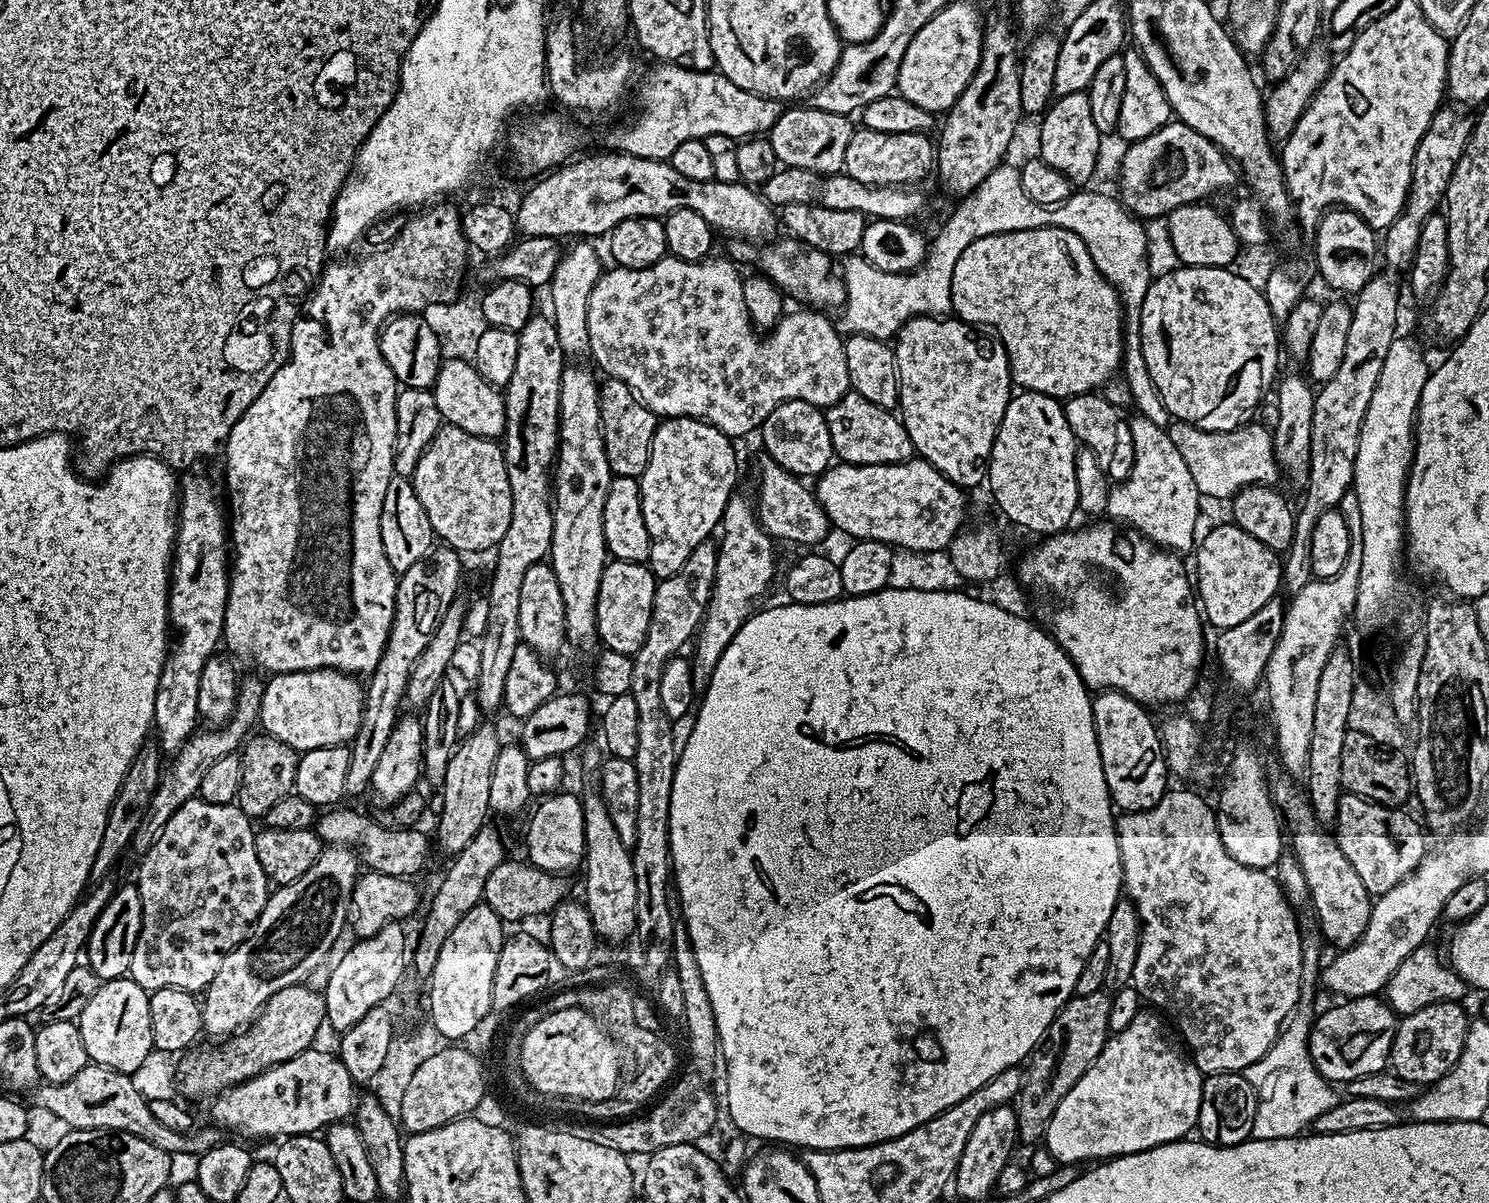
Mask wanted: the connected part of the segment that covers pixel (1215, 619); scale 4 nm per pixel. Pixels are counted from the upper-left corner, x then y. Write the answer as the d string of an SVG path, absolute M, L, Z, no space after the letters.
M1225 522L1220 526L1214 527L1204 538L1197 543L1194 555L1196 554L1196 576L1194 572L1194 578L1196 581L1196 594L1207 623L1212 627L1216 627L1216 630L1223 630L1230 626L1238 626L1239 622L1244 622L1250 618L1255 611L1260 610L1266 602L1275 599L1275 596L1279 593L1277 590L1281 589L1283 585L1283 563L1281 557L1274 551L1270 550L1268 546L1263 546L1262 542L1258 541L1258 538L1253 538L1246 531L1242 530L1236 524L1231 522Z

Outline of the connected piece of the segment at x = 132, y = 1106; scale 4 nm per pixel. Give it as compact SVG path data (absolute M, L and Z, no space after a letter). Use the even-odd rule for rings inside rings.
M89 1063L74 1078L61 1084L41 1083L35 1089L34 1104L45 1107L52 1114L67 1124L69 1129L78 1128L109 1128L112 1132L125 1132L134 1134L154 1146L158 1150L166 1150L169 1154L176 1152L189 1152L192 1158L198 1158L215 1144L221 1143L222 1132L219 1127L212 1128L193 1127L190 1132L170 1130L170 1126L162 1126L149 1104L149 1100L138 1092L133 1077L127 1072L119 1072L101 1064Z

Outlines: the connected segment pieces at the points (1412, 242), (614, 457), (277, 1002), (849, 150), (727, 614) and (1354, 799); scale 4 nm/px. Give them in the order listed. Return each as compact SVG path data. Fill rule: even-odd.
M1442 106L1434 114L1426 134L1422 134L1422 142L1418 142L1418 150L1414 154L1412 181L1404 203L1404 211L1400 212L1391 226L1382 232L1382 256L1383 259L1385 256L1390 265L1403 268L1411 265L1418 246L1418 234L1422 234L1422 222L1433 216L1439 209L1436 207L1444 204L1444 195L1454 174L1454 166L1458 166L1458 158L1464 153L1472 126L1473 121L1469 117L1467 120L1464 116L1455 116L1448 106Z
M605 379L600 389L600 429L606 450L606 462L610 462L613 476L635 476L639 478L650 462L652 439L656 433L658 417L636 397L626 382Z
M304 982L286 986L286 990L278 990L278 994L265 1002L260 1015L247 1028L223 1042L212 1042L209 1048L197 1047L179 1057L180 1064L178 1060L174 1068L179 1095L215 1098L235 1084L246 1082L267 1068L302 1054L307 1048L313 1047L318 1026L324 1019L323 991L309 988Z
M860 126L855 129L846 146L844 172L850 178L858 178L863 184L898 188L916 186L927 172L933 171L936 149L933 141L923 132L914 134L882 134L878 130Z
M734 494L728 499L719 536L716 550L716 581L712 587L712 597L708 599L708 609L704 611L704 621L694 637L696 657L691 657L690 660L697 690L707 688L718 666L718 658L722 658L734 634L738 634L740 627L748 621L748 617L754 611L752 603L771 586L772 575L776 572L776 552L772 549L774 540L760 524L751 499L743 500L740 494Z
M1341 795L1334 835L1342 854L1346 854L1350 866L1354 866L1358 878L1362 878L1362 886L1366 886L1372 897L1394 890L1394 886L1398 886L1423 862L1426 847L1420 833L1421 821L1417 817L1416 820L1400 808L1388 808L1360 796Z

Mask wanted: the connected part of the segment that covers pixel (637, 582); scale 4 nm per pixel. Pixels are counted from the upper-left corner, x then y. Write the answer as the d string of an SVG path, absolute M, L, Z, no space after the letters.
M609 559L604 566L596 599L596 635L604 648L633 657L646 638L654 606L657 577L647 563Z

